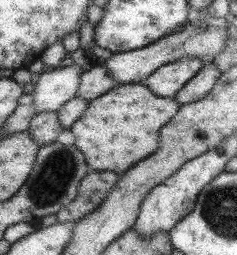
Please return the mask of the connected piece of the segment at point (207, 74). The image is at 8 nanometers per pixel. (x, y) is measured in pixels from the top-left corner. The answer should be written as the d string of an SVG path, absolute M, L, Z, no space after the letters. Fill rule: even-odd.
M206 62L197 71L197 74L189 79L189 81L185 83L185 86L175 93L173 99L175 102L184 105L192 103L197 99L204 98L221 75L221 70L217 70L215 64Z

